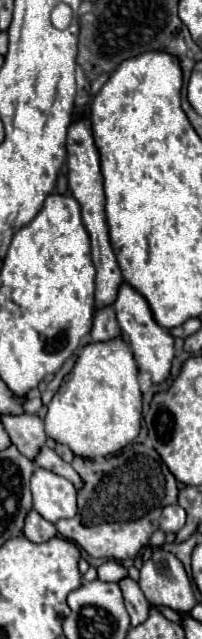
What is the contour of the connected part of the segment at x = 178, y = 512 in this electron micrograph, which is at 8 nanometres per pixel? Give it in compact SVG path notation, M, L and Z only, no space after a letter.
M178 504L166 506L160 516L160 530L164 534L170 534L170 532L176 534L184 526L184 522L186 522L186 512L182 506L178 506Z

